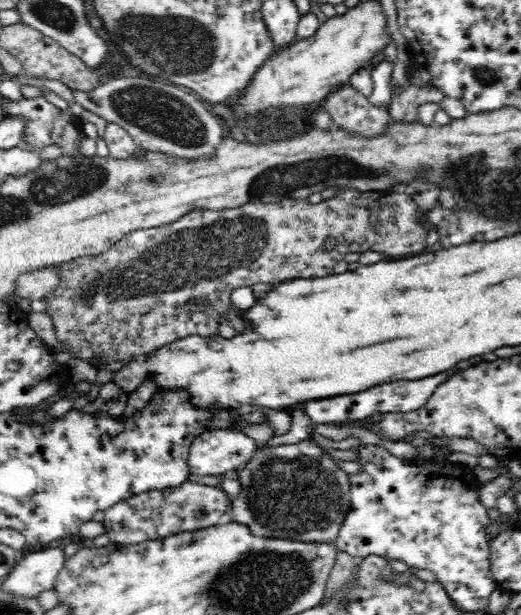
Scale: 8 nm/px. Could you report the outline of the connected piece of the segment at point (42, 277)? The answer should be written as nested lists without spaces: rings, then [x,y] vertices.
[[[45,267],[22,274],[16,280],[16,295],[29,300],[44,299],[60,283],[58,267]]]

